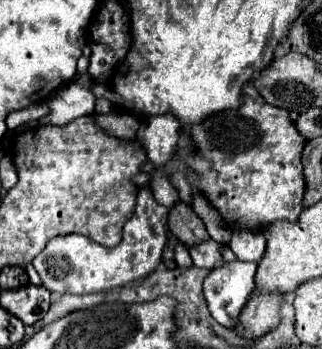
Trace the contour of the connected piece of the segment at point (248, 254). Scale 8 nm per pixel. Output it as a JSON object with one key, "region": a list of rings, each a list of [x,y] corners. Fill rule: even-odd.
{"region":[[[234,230],[230,238],[230,248],[234,250],[238,260],[244,262],[258,262],[264,256],[264,236],[262,232],[250,232],[250,230]]]}

